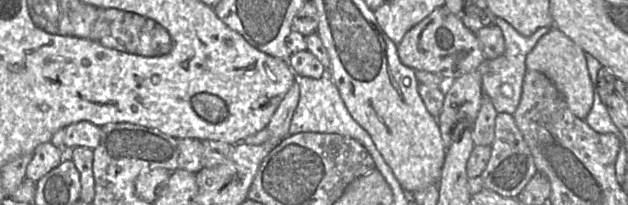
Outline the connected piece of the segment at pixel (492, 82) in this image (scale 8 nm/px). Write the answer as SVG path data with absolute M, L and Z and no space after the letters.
M495 17L494 24L500 28L503 34L505 51L495 59L487 59L480 68L482 91L483 95L492 102L498 113L513 115L519 105L522 95L522 85L526 70L526 57L538 41L549 32L551 28L542 27L536 30L530 37L524 37L501 18Z

